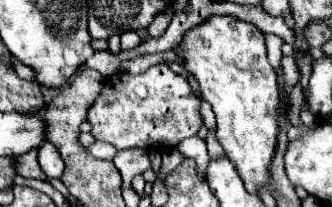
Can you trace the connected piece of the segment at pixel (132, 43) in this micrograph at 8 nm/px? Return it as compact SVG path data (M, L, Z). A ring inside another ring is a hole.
M130 30L120 35L121 50L127 51L140 45L141 37L137 32Z

